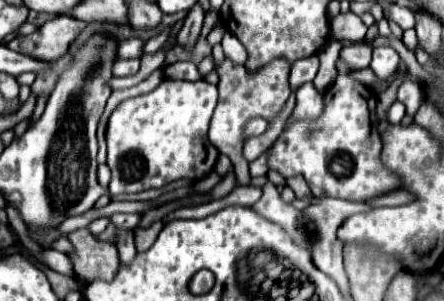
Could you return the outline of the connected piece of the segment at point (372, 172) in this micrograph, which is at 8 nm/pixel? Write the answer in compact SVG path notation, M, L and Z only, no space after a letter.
M350 74L338 76L324 93L324 114L310 124L294 122L268 150L268 166L284 178L302 174L314 196L332 196L352 202L366 202L400 188L400 176L392 176L380 160L382 142L376 130L376 96L368 86L352 80Z

